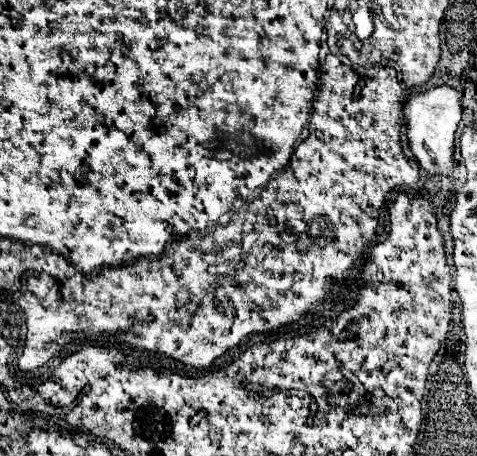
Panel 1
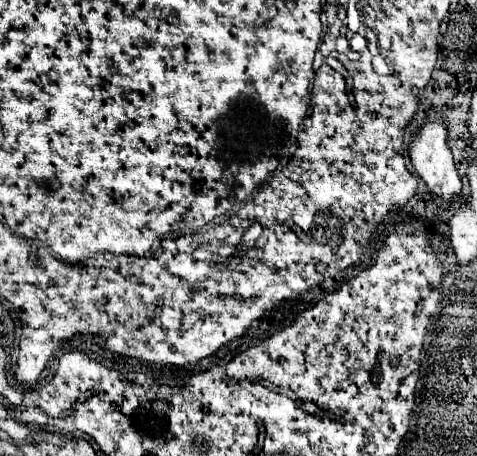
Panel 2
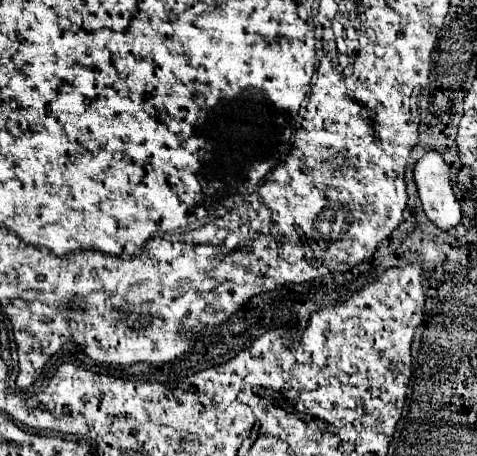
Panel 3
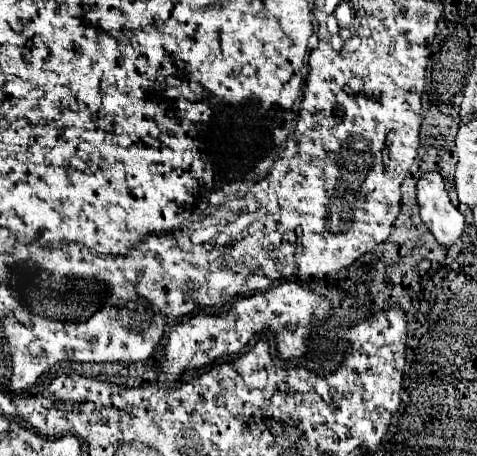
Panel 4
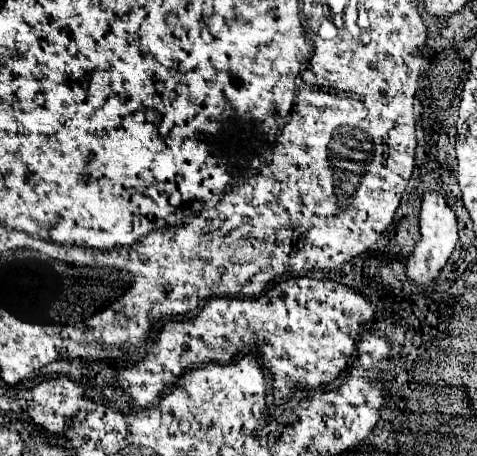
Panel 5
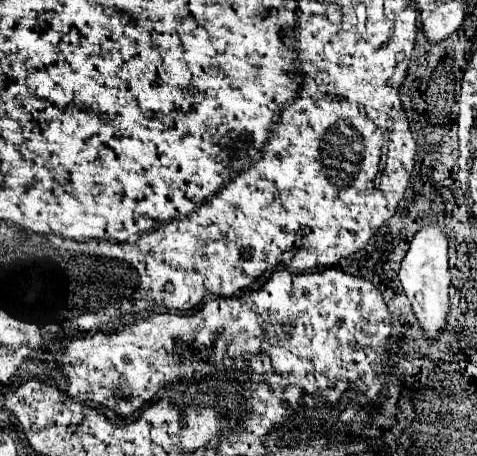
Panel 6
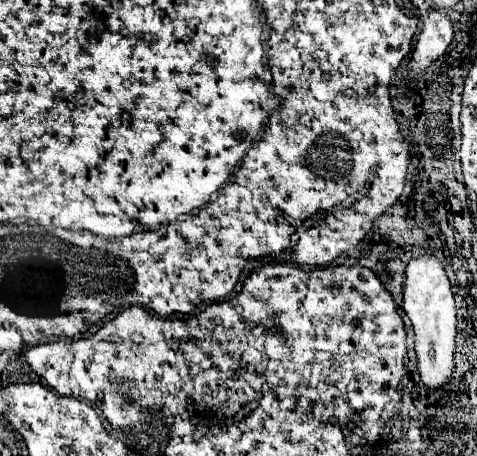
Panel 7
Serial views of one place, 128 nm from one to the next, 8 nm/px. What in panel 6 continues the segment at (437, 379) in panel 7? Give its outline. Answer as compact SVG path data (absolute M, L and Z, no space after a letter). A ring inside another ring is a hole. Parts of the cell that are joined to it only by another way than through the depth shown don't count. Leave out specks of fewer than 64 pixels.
M436 224L424 226L414 236L414 240L410 242L410 250L406 252L406 256L402 260L398 278L412 304L412 310L418 318L422 332L426 334L426 338L430 342L438 340L440 332L446 328L446 316L450 310L450 298L448 298L450 274L448 274L448 240Z

